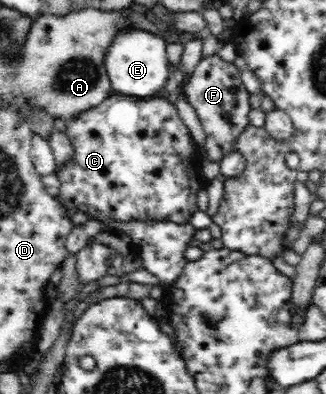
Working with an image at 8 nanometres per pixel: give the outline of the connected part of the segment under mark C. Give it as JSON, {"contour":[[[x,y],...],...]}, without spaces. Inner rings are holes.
{"contour":[[[115,95],[103,100],[97,107],[86,109],[85,112],[79,113],[76,117],[71,117],[65,122],[65,135],[69,138],[71,146],[73,146],[73,157],[65,163],[65,165],[57,165],[55,175],[59,178],[59,204],[63,205],[63,216],[72,221],[72,215],[75,212],[83,212],[89,216],[95,216],[97,220],[103,220],[105,226],[111,218],[119,220],[120,222],[127,222],[131,220],[141,221],[172,221],[175,224],[186,224],[189,222],[193,213],[198,209],[197,193],[200,189],[205,189],[209,185],[209,179],[200,173],[199,157],[196,153],[196,146],[191,135],[190,129],[185,125],[185,122],[179,117],[176,105],[171,103],[165,96],[155,96],[140,98],[137,96],[125,97],[125,95]]]}

